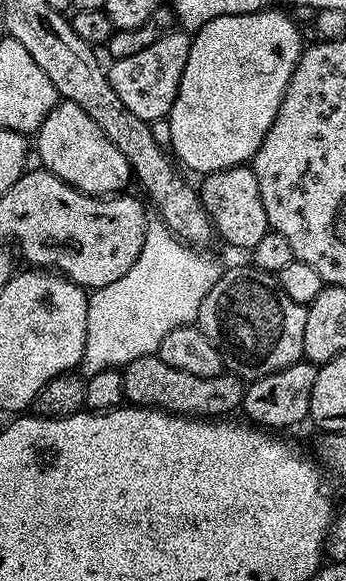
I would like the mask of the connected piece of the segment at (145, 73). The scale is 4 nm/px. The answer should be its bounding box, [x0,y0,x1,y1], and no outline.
[108,29,191,121]

